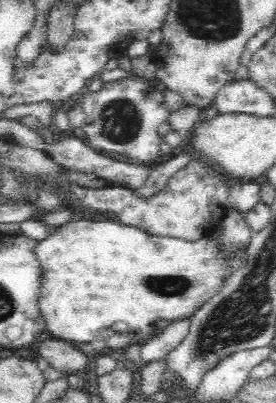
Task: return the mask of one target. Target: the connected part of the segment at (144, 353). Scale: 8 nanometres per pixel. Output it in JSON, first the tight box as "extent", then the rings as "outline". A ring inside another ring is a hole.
{"extent":[139,314,193,363],"outline":[[[193,314],[182,316],[182,318],[170,322],[156,336],[148,339],[142,344],[139,351],[141,360],[149,363],[162,359],[167,352],[170,352],[170,349],[173,349],[188,334],[192,319]]]}

